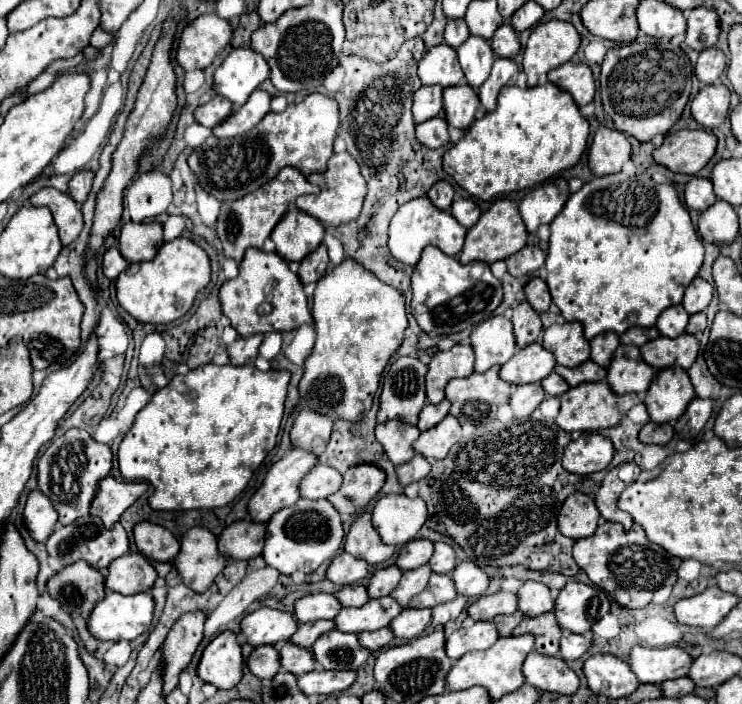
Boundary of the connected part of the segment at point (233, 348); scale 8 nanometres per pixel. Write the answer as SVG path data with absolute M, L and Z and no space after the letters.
M247 336L247 338L237 338L233 344L227 346L227 352L231 356L231 364L241 366L241 364L253 364L259 346L263 342L263 336Z

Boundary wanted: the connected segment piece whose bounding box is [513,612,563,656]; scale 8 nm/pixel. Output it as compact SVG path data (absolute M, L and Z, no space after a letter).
M553 612L535 616L535 618L523 618L523 622L513 630L513 636L525 634L525 632L535 636L535 650L539 654L547 654L547 656L559 654L559 640L563 636L563 630L559 628Z

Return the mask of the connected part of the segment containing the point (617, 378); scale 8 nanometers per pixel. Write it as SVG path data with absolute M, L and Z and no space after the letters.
M619 346L613 354L611 366L607 368L607 384L617 394L647 392L655 368L645 364L637 346Z

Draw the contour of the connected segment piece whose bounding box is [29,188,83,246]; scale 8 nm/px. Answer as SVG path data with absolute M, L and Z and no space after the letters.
M41 188L31 196L29 202L33 206L47 206L51 210L63 246L71 244L79 236L83 228L83 214L79 204L69 194L59 192L55 188Z

